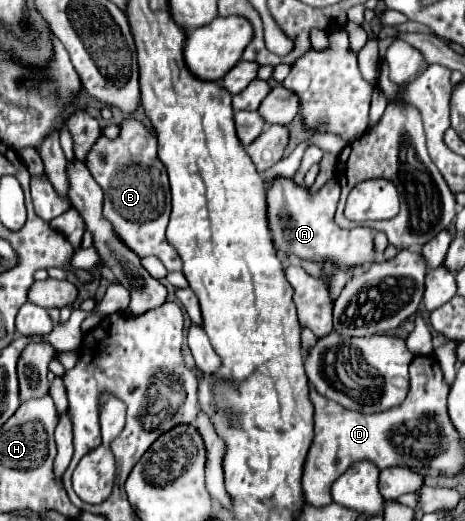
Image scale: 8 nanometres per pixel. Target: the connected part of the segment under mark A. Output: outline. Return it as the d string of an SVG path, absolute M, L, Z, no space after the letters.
M277 178L273 186L267 188L267 212L269 228L273 232L273 242L283 256L297 256L301 260L327 260L335 262L339 268L359 268L373 262L373 230L353 228L341 230L333 216L337 210L341 186L337 178L331 178L317 194L309 194L307 188L293 184L293 180Z

